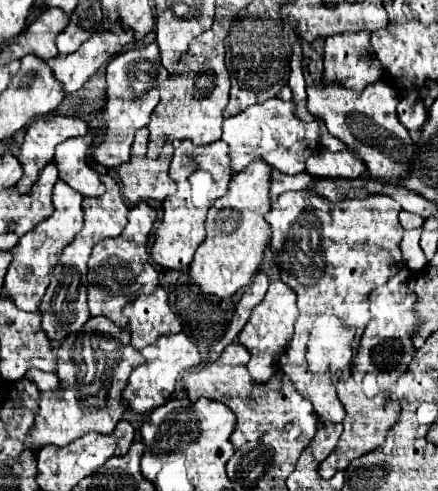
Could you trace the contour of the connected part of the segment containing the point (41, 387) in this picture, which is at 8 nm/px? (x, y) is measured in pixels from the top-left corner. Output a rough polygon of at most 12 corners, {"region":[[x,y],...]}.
{"region":[[32,368],[26,377],[36,383],[40,392],[53,391],[59,386],[52,372]]}

